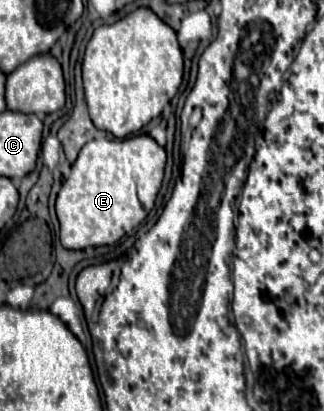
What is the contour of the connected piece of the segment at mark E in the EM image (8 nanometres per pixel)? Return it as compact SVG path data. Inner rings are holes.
M149 135L93 139L83 145L55 201L65 249L111 245L139 225L153 209L163 181L165 149Z

